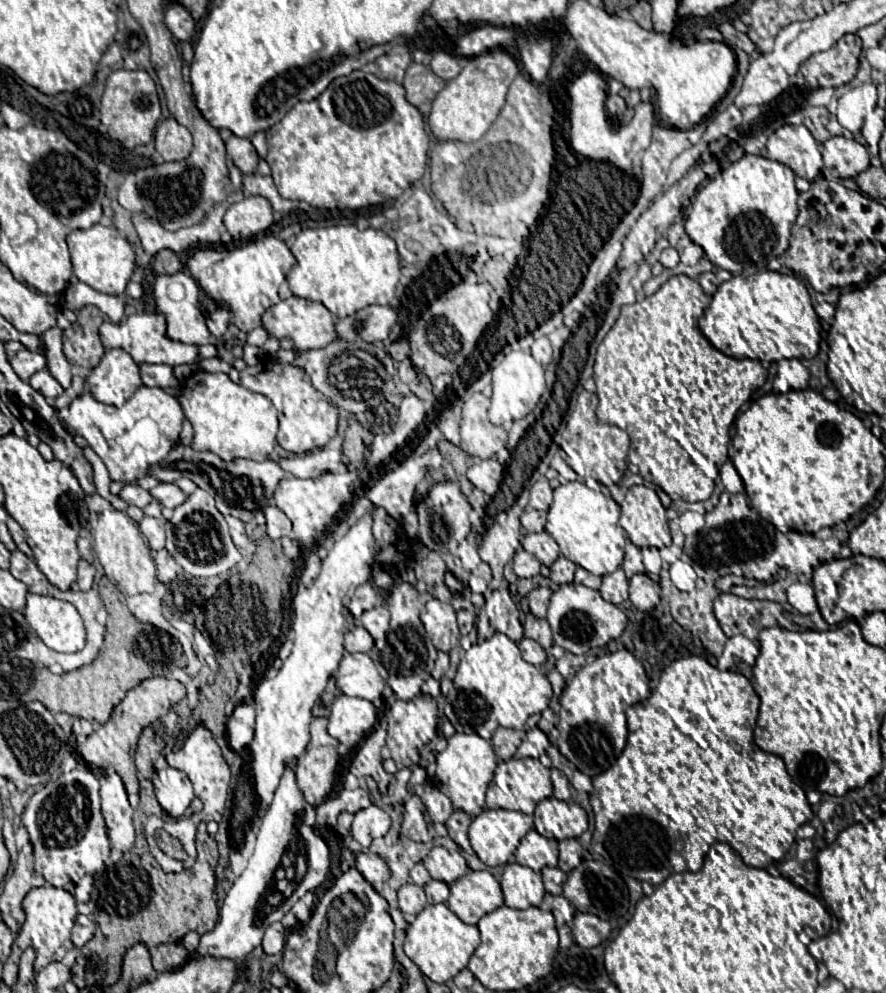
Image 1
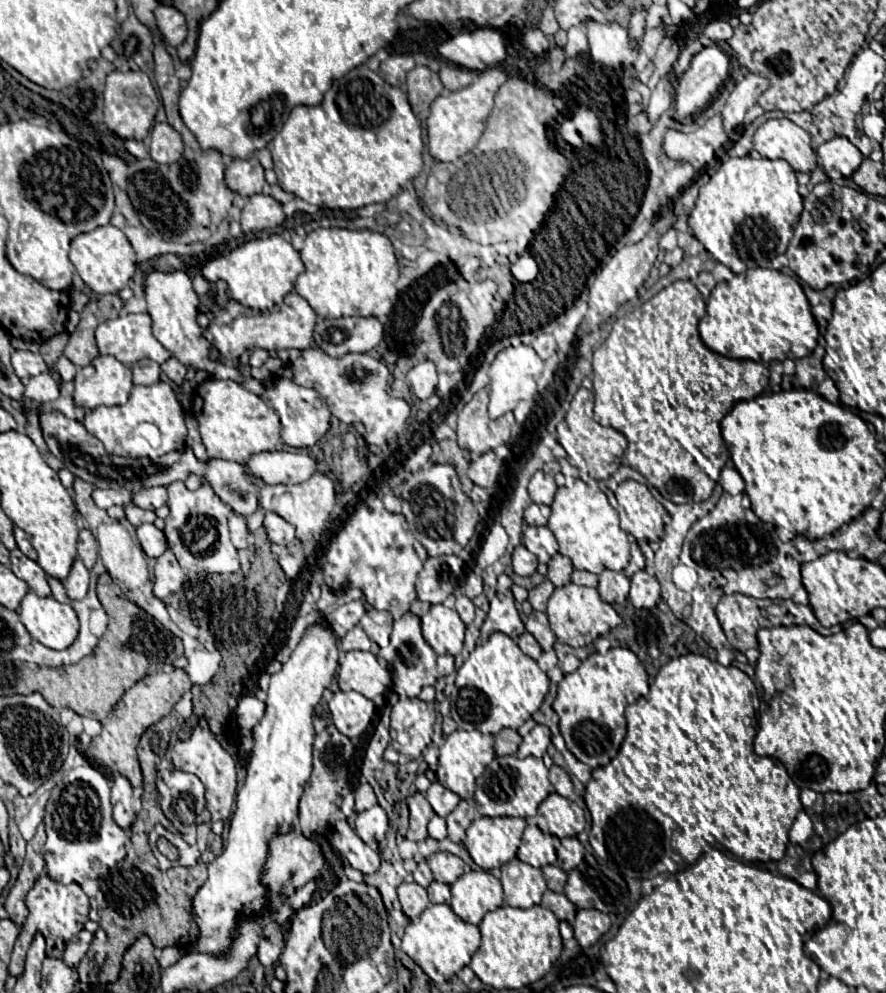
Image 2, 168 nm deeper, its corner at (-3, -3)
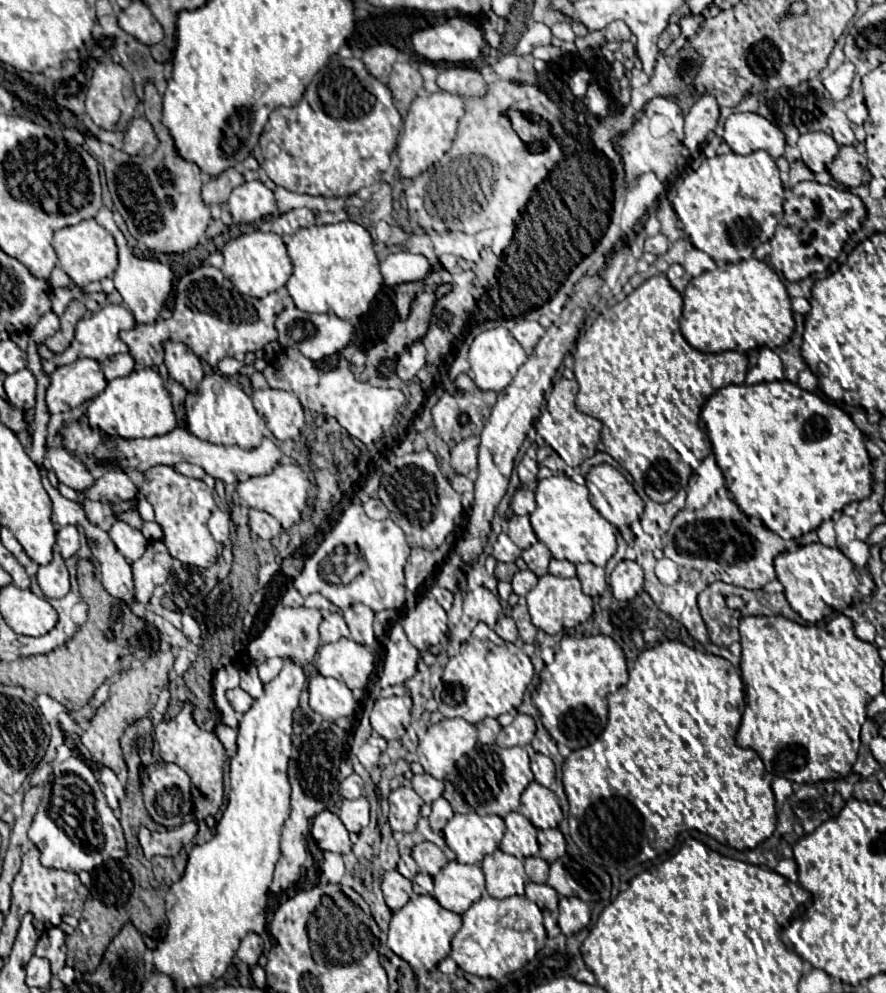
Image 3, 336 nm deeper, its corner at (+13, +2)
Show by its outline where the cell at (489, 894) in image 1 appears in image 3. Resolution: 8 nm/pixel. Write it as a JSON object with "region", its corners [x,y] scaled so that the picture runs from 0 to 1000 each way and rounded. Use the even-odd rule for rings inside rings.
{"region":[[[506,868],[490,882],[488,902],[508,918],[524,920],[546,898],[546,880],[542,872]]]}

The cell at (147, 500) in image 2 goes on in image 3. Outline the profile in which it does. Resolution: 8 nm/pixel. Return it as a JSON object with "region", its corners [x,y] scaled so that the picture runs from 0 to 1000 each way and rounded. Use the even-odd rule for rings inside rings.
{"region":[[[120,473],[115,479],[106,483],[106,487],[93,495],[102,504],[111,506],[133,506],[133,504],[149,504],[156,499],[153,487],[147,479],[138,473]]]}

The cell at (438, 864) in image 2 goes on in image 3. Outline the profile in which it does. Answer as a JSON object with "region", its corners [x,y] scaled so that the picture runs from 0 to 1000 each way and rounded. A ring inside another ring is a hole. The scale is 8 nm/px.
{"region":[[[481,846],[465,854],[465,864],[470,866],[474,878],[485,880],[485,882],[492,882],[499,876],[499,872],[503,872],[506,868],[501,858],[492,850],[481,848]]]}

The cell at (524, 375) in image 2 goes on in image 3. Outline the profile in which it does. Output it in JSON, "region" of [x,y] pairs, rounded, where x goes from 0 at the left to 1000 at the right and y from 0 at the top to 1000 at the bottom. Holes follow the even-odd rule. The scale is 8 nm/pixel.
{"region":[[[555,330],[555,332],[542,334],[530,346],[530,354],[528,354],[528,363],[530,363],[537,389],[542,393],[558,393],[558,395],[569,393],[578,385],[578,381],[582,379],[585,371],[594,365],[594,361],[596,359],[591,350],[571,330]]]}

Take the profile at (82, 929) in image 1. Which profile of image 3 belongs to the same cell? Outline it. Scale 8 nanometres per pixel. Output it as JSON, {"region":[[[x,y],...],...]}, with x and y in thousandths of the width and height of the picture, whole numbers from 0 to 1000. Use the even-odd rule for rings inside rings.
{"region":[[[56,935],[52,939],[52,945],[47,947],[47,951],[43,951],[43,955],[41,955],[43,963],[56,967],[59,981],[65,981],[65,977],[72,975],[72,971],[74,971],[72,945],[74,945],[74,941],[68,935]]]}

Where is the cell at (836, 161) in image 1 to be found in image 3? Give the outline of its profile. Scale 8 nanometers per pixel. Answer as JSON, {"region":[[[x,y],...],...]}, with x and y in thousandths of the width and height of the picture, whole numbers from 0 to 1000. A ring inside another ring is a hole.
{"region":[[[912,133],[901,141],[904,160],[920,175],[932,171],[935,163],[946,155],[946,145],[932,133]]]}

